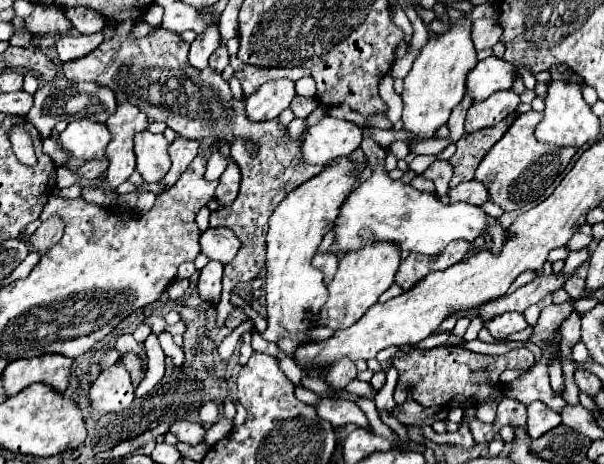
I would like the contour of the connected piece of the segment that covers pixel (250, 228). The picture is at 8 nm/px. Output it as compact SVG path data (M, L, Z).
M117 23L115 35L101 43L95 51L73 63L61 63L61 69L71 81L95 81L109 87L117 103L133 103L147 113L149 121L163 121L177 135L187 139L213 137L227 141L231 147L231 159L239 165L243 181L237 199L229 207L221 207L211 213L211 227L229 227L243 243L237 257L223 271L223 295L217 309L217 327L223 327L233 305L229 303L231 289L237 283L253 281L265 267L265 235L269 229L269 217L275 207L307 179L319 175L323 165L309 165L301 159L301 141L287 137L287 127L277 119L265 123L253 123L245 115L245 97L231 97L229 83L221 73L211 67L197 71L189 65L189 43L179 33L157 29L151 37L133 37L131 31L137 23Z

